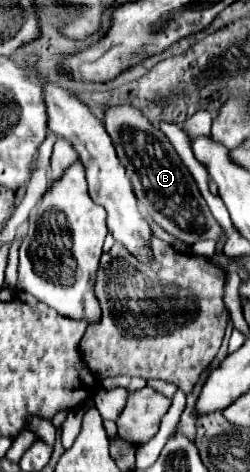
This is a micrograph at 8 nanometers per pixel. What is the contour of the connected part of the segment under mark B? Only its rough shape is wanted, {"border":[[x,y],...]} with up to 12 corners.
{"border":[[136,108],[104,126],[140,208],[192,246],[224,238],[162,130]]}

